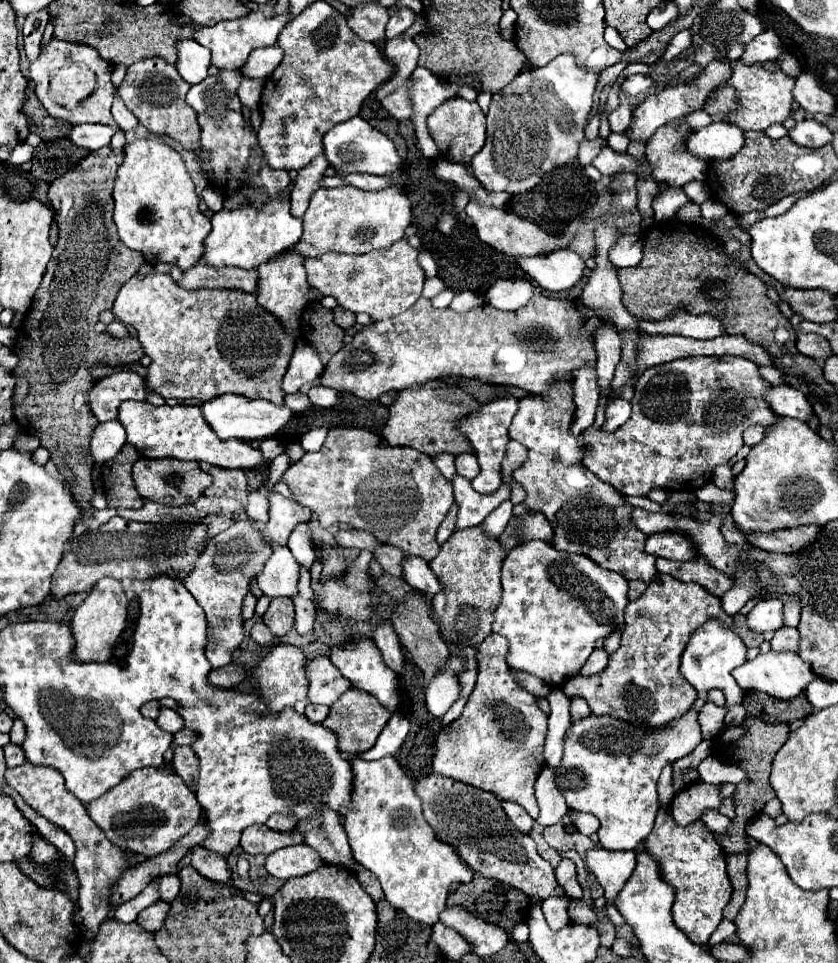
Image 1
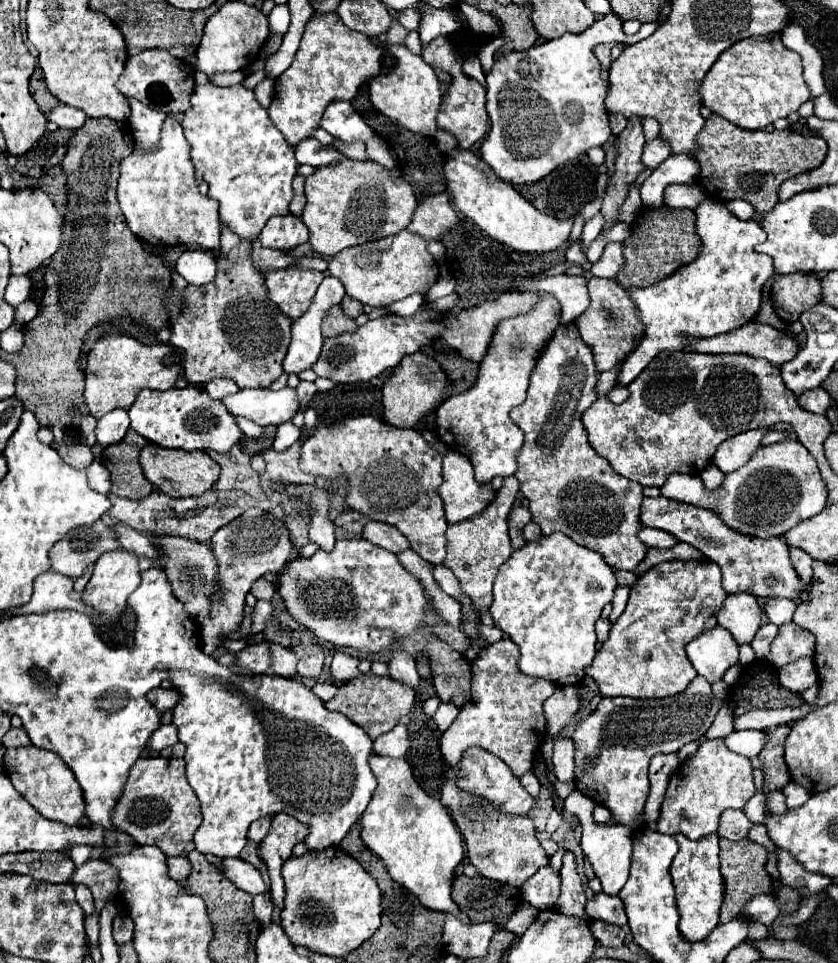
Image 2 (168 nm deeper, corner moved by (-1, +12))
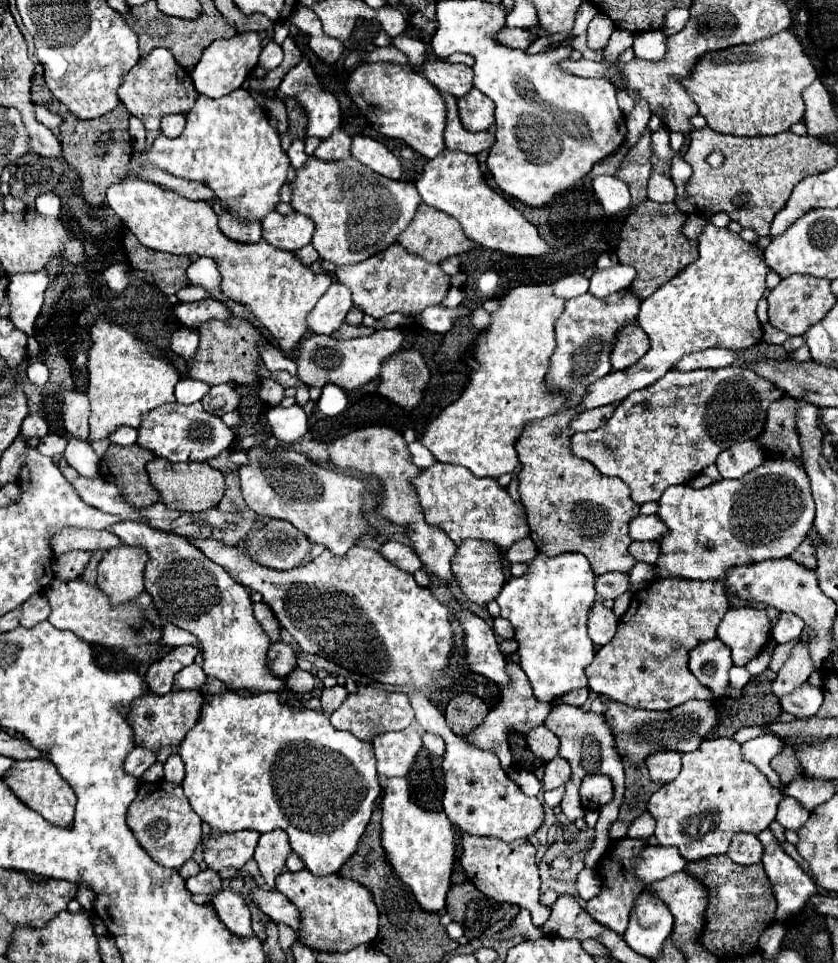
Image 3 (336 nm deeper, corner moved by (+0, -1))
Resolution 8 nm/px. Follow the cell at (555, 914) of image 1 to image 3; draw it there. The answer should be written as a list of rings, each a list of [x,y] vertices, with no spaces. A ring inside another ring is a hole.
[[[556,705],[552,707],[552,711],[548,713],[544,725],[554,733],[558,735],[560,739],[560,757],[568,759],[570,767],[572,767],[572,779],[566,787],[566,793],[564,793],[564,799],[560,803],[564,815],[570,819],[570,821],[576,821],[578,817],[584,817],[584,809],[580,805],[580,799],[578,799],[578,789],[580,789],[580,781],[584,775],[588,773],[604,773],[608,777],[614,779],[616,783],[616,789],[622,789],[622,795],[624,795],[624,769],[622,769],[622,761],[620,761],[620,755],[614,747],[614,735],[604,719],[604,713],[596,713],[596,711],[584,711],[582,707],[572,707],[572,705]]]

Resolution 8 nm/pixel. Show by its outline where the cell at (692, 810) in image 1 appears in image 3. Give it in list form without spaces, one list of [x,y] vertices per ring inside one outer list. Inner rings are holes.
[[[720,737],[720,739],[706,739],[700,743],[696,751],[682,755],[680,775],[652,793],[648,801],[648,813],[656,819],[656,839],[660,845],[674,845],[680,849],[680,855],[686,861],[700,861],[712,855],[726,853],[730,841],[738,833],[758,835],[760,831],[764,831],[774,821],[780,799],[782,799],[780,789],[772,787],[766,775],[760,773],[758,767],[754,767],[750,761],[742,757],[740,745],[734,739]]]

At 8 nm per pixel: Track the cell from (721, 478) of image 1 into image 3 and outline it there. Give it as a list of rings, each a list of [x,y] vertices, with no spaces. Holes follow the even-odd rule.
[[[744,441],[724,449],[716,459],[716,467],[724,479],[736,479],[756,469],[762,461],[762,449],[754,441]]]

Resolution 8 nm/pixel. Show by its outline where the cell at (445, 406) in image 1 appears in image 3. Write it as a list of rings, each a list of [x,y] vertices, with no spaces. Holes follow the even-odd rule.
[[[400,349],[396,355],[384,359],[378,391],[400,407],[412,409],[420,403],[428,381],[430,371],[422,355],[416,349]]]

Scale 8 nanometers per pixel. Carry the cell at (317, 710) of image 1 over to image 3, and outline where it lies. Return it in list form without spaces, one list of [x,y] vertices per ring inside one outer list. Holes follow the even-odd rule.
[[[336,685],[336,687],[330,687],[330,689],[324,689],[322,695],[320,695],[322,711],[330,715],[332,711],[336,711],[336,709],[344,703],[346,697],[348,697],[348,689],[342,687],[342,685]]]

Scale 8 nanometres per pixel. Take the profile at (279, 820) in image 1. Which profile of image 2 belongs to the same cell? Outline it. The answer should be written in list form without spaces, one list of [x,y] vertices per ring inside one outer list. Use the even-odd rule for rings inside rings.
[[[265,816],[265,818],[259,818],[257,822],[253,822],[253,826],[249,826],[247,838],[253,842],[261,842],[271,828],[271,820],[273,820],[273,816]]]

